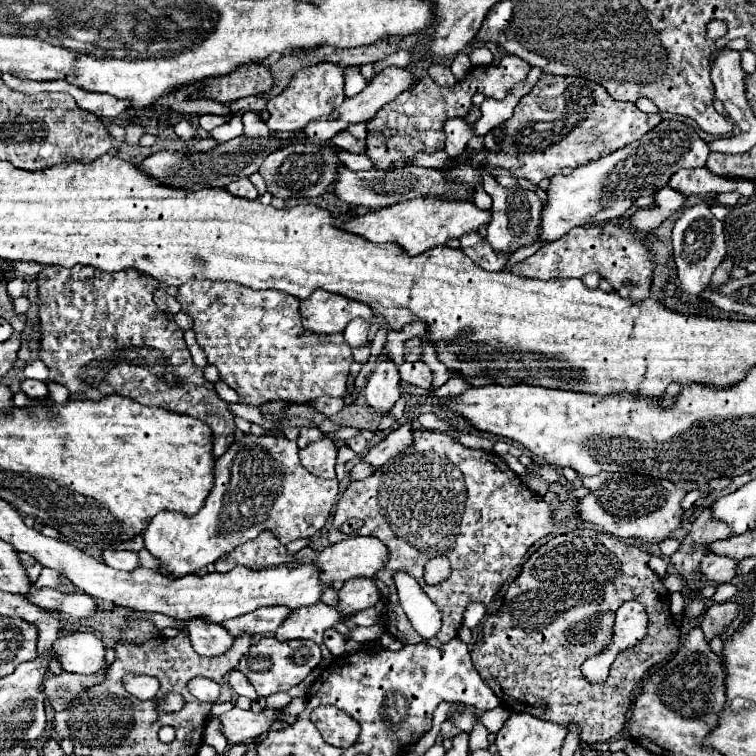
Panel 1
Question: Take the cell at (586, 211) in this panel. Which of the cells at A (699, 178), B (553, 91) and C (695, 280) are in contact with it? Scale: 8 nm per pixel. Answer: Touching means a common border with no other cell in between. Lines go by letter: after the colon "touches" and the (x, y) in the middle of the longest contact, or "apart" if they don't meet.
A: touches (683, 168)
B: touches (606, 154)
C: apart

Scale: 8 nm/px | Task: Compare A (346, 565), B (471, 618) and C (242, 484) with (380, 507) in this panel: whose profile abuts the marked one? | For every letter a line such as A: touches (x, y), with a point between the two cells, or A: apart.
A: touches (383, 543)
B: touches (467, 606)
C: touches (334, 505)

